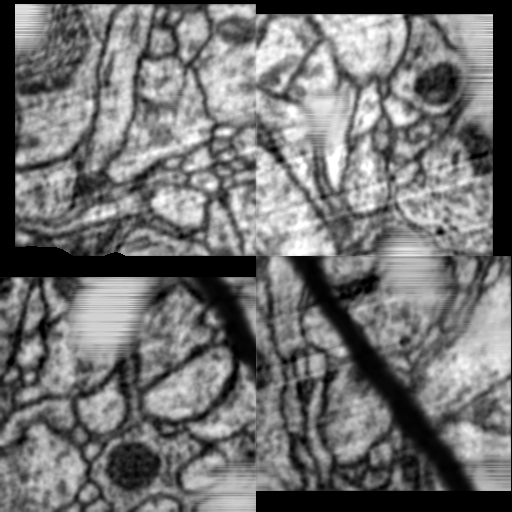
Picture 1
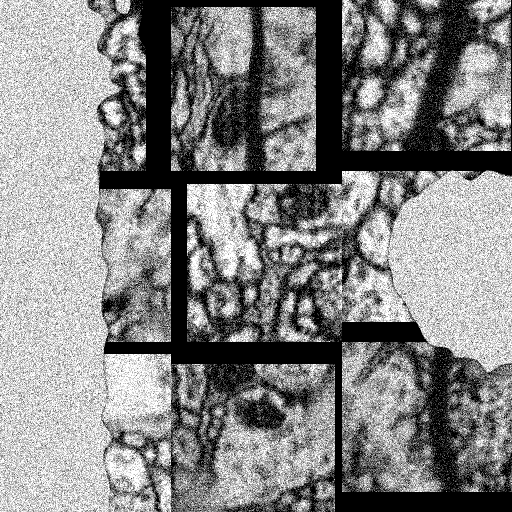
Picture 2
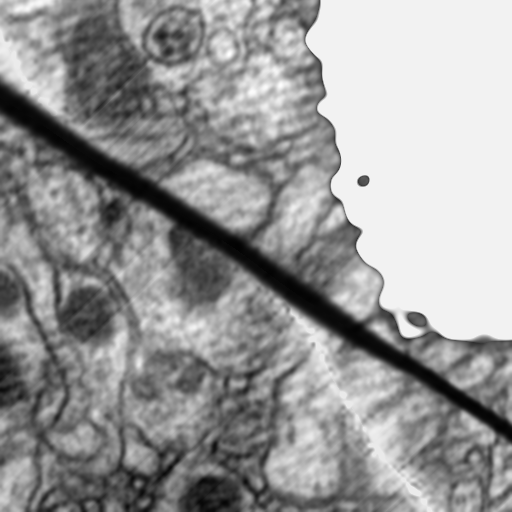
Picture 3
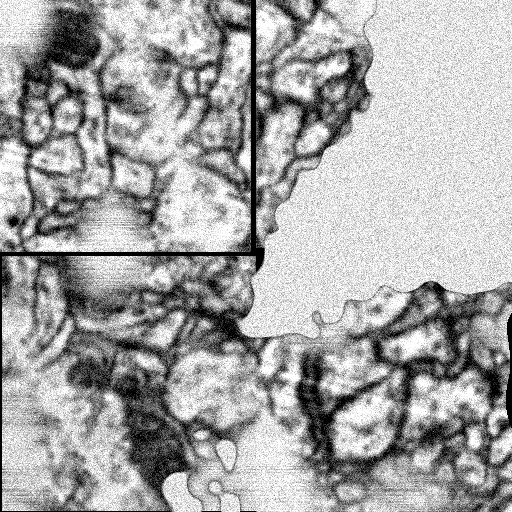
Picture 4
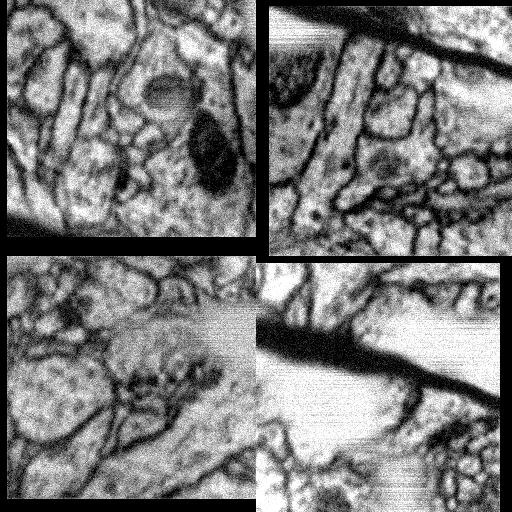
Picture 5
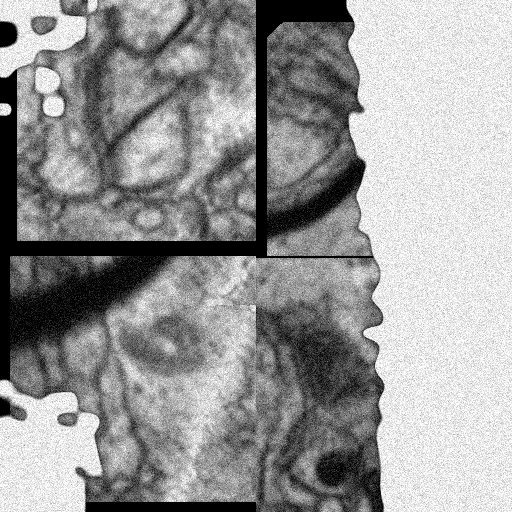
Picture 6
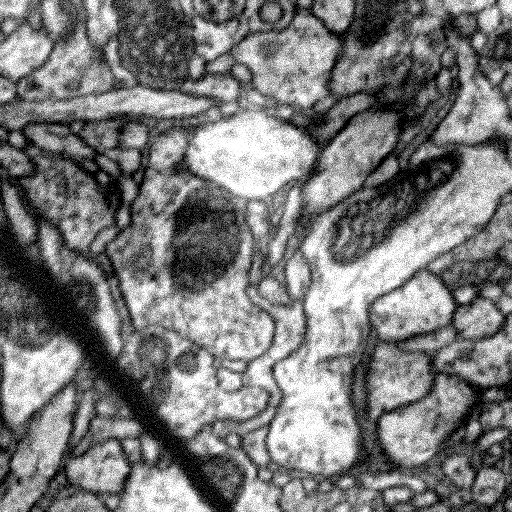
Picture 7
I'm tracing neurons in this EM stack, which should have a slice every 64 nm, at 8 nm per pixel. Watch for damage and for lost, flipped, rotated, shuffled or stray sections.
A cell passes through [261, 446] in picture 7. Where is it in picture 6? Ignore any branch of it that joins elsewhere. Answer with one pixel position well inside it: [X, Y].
[22, 174]

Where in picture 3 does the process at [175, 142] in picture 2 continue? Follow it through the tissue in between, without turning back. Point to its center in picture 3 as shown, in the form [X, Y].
[334, 287]

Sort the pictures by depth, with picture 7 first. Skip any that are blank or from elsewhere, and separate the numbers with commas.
7, 3, 4, 6, 5, 1, 2

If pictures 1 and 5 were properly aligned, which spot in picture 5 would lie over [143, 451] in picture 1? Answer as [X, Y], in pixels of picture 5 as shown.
[342, 492]

